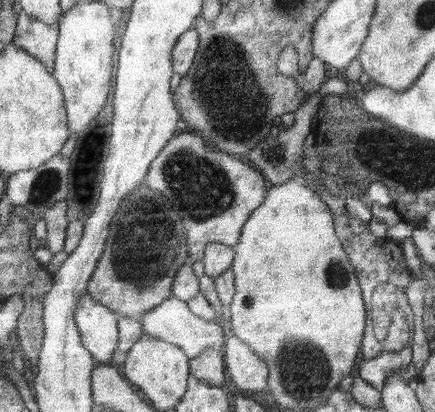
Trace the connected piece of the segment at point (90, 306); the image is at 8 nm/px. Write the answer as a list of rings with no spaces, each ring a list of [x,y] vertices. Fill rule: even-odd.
[[[88,292],[81,297],[76,318],[86,347],[98,363],[111,365],[120,346],[120,316]]]

